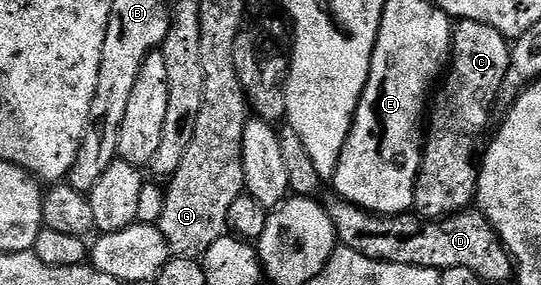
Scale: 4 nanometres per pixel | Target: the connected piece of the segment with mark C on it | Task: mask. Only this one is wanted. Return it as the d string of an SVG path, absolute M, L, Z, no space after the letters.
M461 20L453 27L450 48L448 69L445 71L444 81L441 83L441 85L443 84L442 91L438 95L436 95L437 93L433 95L432 105L428 110L422 163L414 185L412 210L423 220L446 218L449 214L458 214L475 201L478 192L480 155L483 153L484 143L488 138L486 129L490 126L490 113L496 110L498 93L510 67L511 43L503 34L496 32L496 28L492 28L488 24L480 24L476 20Z

